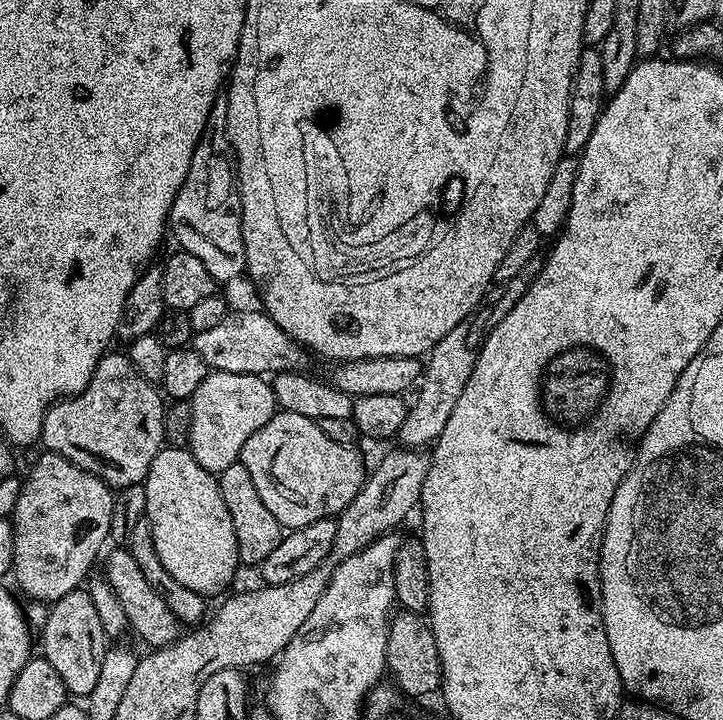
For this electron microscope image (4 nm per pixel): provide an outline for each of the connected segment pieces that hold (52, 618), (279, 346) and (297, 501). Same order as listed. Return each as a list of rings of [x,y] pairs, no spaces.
[[[83,587],[75,588],[70,594],[51,601],[47,609],[38,644],[44,647],[42,659],[54,666],[58,678],[66,686],[69,697],[86,698],[98,683],[98,673],[102,671],[102,658],[110,647],[109,637],[104,634],[102,621],[98,619],[98,609]]]
[[[244,308],[241,312],[229,311],[218,326],[210,330],[195,333],[190,340],[200,357],[208,363],[214,372],[229,372],[230,374],[254,374],[267,377],[278,372],[294,372],[305,367],[306,349],[299,344],[278,322],[274,322],[267,312],[252,308]]]
[[[278,410],[262,430],[254,430],[250,438],[246,438],[246,446],[242,446],[239,463],[250,470],[250,478],[262,498],[262,503],[278,518],[280,527],[285,530],[295,530],[302,526],[310,526],[310,522],[318,522],[339,517],[350,502],[354,502],[354,494],[362,487],[366,479],[364,460],[356,453],[355,447],[330,442],[326,434],[322,434],[319,423],[310,418],[302,418],[302,414],[294,414]]]

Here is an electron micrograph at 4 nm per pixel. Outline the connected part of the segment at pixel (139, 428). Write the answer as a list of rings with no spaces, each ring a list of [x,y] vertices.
[[[112,350],[98,362],[90,382],[77,396],[58,400],[48,409],[42,422],[40,440],[47,451],[57,452],[62,458],[74,462],[74,466],[102,478],[109,488],[129,488],[131,484],[143,484],[154,458],[165,447],[165,409],[166,400],[161,389],[153,381],[142,378],[123,351]]]

